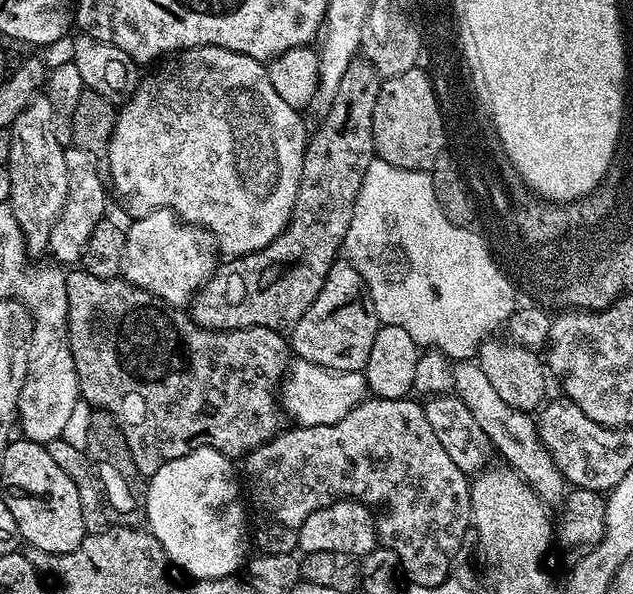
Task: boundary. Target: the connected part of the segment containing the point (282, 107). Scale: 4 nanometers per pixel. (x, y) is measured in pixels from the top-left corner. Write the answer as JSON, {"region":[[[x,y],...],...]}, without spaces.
{"region":[[[221,46],[185,48],[182,52],[164,59],[155,67],[150,69],[152,72],[148,76],[146,73],[140,79],[134,94],[127,99],[126,104],[118,109],[115,118],[115,133],[107,147],[105,157],[107,168],[111,171],[110,187],[115,187],[116,194],[123,199],[123,204],[132,212],[130,214],[132,217],[144,216],[158,208],[172,208],[186,224],[194,224],[196,228],[202,228],[204,232],[210,234],[218,251],[222,255],[224,252],[224,257],[244,256],[269,246],[287,229],[287,223],[291,221],[293,214],[293,206],[297,202],[297,190],[301,182],[303,159],[309,139],[309,128],[303,125],[303,120],[299,117],[302,115],[296,108],[289,106],[289,102],[284,102],[278,96],[277,90],[273,90],[273,82],[269,82],[266,67],[260,61],[249,58],[240,52],[225,50]]]}

